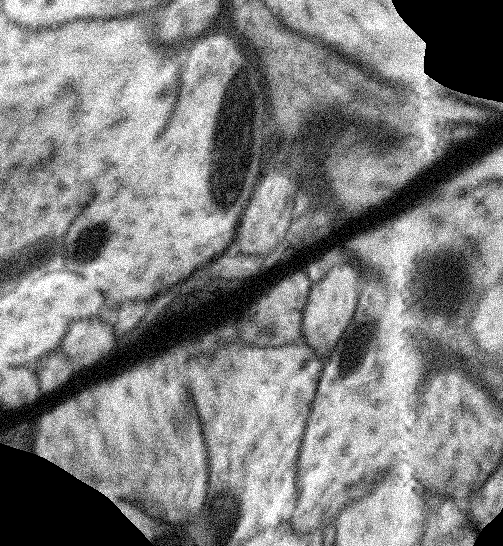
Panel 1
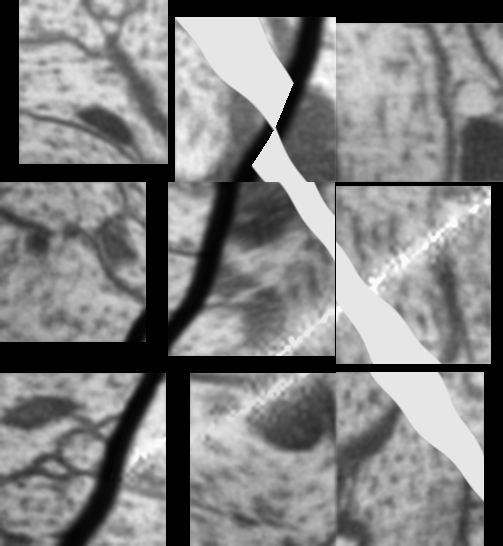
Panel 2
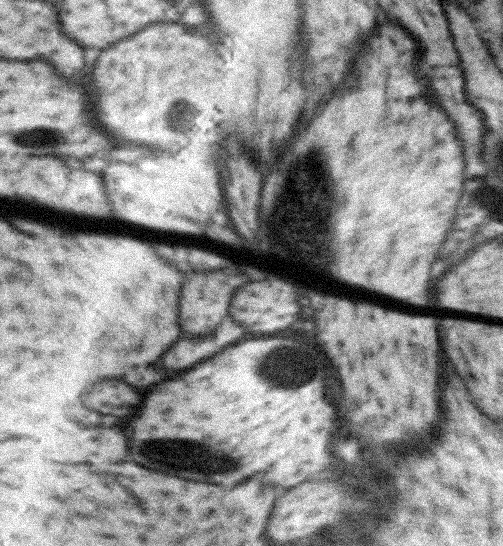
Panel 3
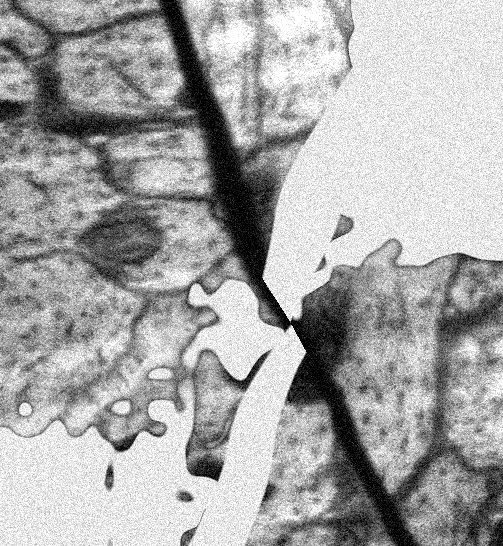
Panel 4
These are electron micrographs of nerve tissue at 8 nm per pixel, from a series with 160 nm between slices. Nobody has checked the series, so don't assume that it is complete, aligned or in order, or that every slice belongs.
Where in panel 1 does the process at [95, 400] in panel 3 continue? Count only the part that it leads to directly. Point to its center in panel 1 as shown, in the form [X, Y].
[89, 344]

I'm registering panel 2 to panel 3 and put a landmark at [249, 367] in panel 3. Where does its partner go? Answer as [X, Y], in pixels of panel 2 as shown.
[154, 414]

